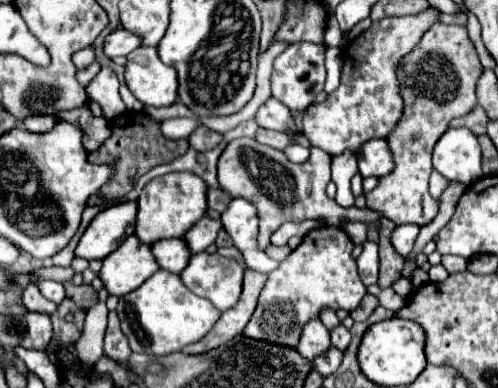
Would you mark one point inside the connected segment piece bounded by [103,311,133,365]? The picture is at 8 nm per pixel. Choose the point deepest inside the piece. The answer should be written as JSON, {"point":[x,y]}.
{"point":[116,346]}

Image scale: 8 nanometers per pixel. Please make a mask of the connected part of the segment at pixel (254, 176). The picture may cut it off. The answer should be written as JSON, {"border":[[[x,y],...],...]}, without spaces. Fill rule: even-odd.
{"border":[[[241,137],[227,143],[219,157],[219,185],[231,197],[243,197],[251,201],[259,211],[259,249],[269,245],[271,233],[283,221],[303,221],[303,219],[325,219],[327,225],[339,227],[343,221],[375,223],[382,217],[373,209],[345,208],[325,195],[325,187],[331,179],[331,155],[319,147],[311,147],[311,157],[307,163],[297,165],[287,161],[279,149],[261,145],[255,139]]]}

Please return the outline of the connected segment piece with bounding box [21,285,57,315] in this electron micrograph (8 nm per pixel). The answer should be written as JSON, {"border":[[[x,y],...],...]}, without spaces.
{"border":[[[29,285],[29,287],[23,291],[21,299],[23,299],[23,305],[25,305],[29,311],[35,311],[35,313],[47,313],[47,315],[51,315],[51,313],[57,309],[57,303],[47,301],[47,299],[39,293],[37,285]]]}

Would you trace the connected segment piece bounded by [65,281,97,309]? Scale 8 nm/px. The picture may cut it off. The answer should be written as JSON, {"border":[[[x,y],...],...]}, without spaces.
{"border":[[[67,281],[65,283],[65,289],[67,289],[67,297],[73,297],[73,303],[77,307],[87,307],[89,309],[95,303],[95,299],[97,299],[95,297],[97,293],[91,287],[83,287],[83,285],[81,287],[75,287],[71,281]]]}

